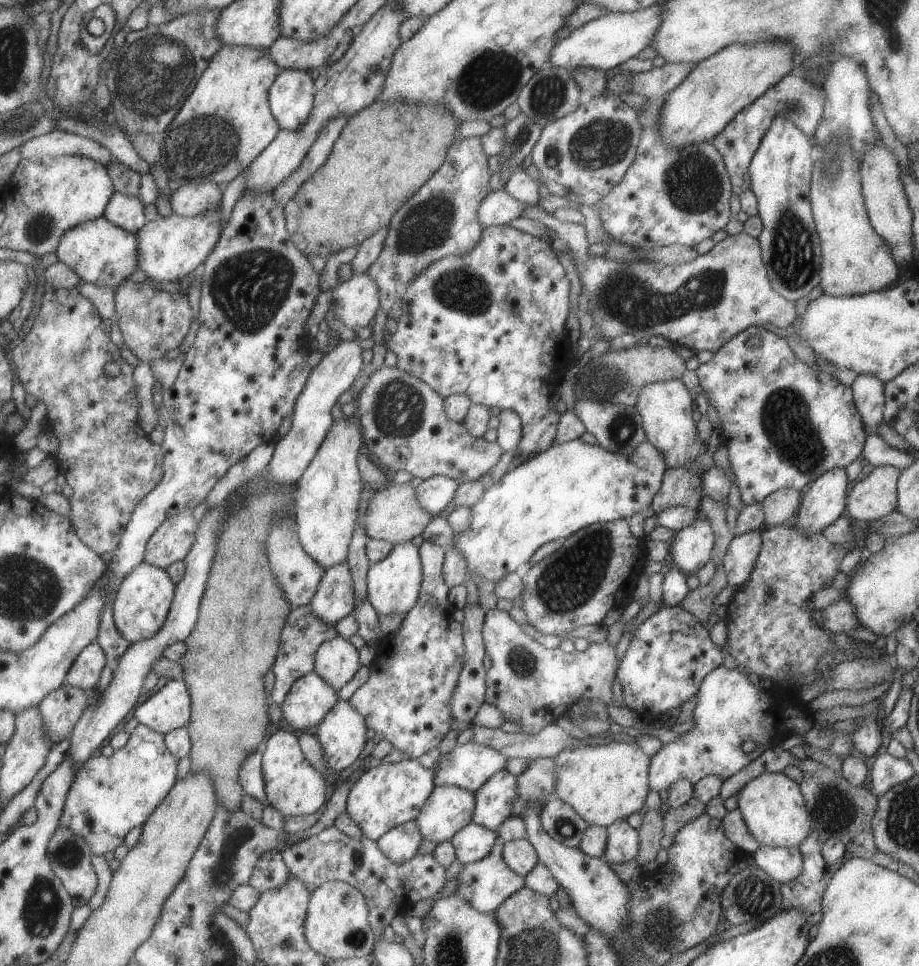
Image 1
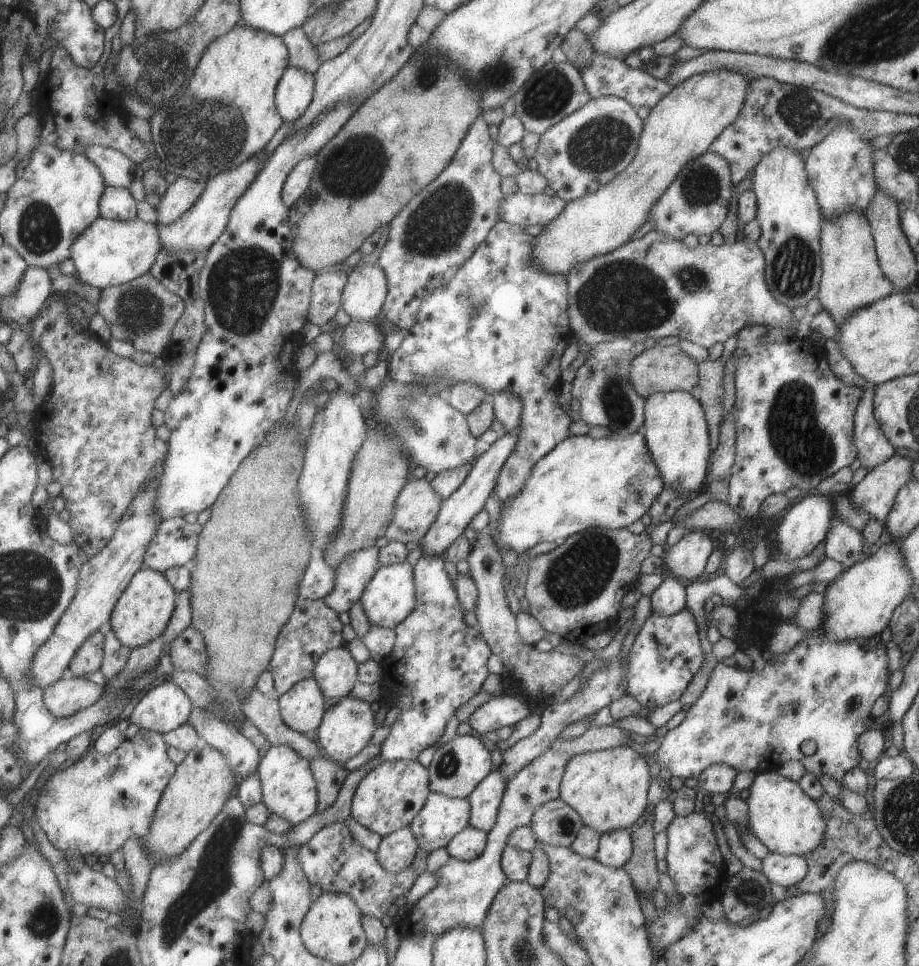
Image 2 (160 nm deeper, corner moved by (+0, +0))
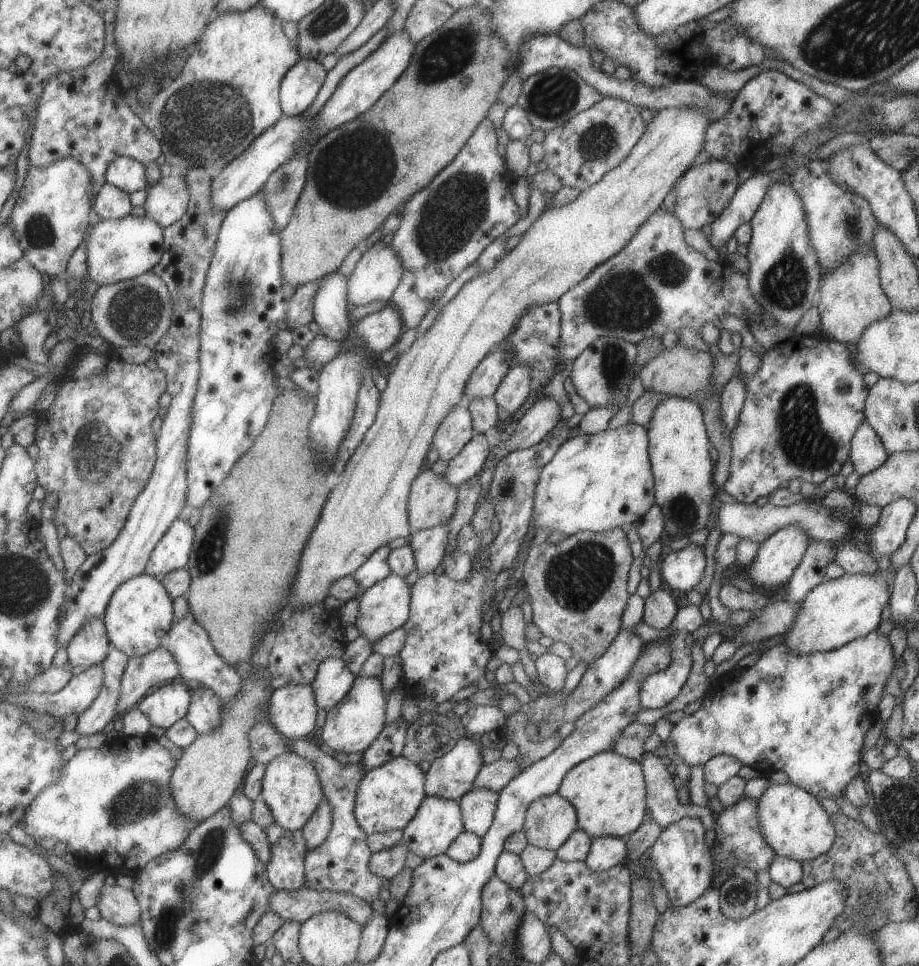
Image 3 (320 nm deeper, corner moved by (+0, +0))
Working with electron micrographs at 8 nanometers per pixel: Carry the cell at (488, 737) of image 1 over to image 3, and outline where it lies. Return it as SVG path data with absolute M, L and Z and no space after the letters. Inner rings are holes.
M637 720L630 722L617 737L612 750L617 755L639 762L644 753L643 742L647 736L653 734L652 730L652 725L643 724Z

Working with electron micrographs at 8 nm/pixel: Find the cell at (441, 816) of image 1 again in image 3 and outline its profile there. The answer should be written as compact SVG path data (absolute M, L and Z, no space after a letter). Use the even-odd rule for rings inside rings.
M425 796L411 820L402 829L402 844L423 860L442 855L453 839L464 830L458 801Z

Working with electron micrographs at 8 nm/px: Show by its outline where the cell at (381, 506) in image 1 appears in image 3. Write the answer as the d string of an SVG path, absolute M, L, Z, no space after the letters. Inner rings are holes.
M424 466L411 482L406 513L411 531L443 525L456 509L458 492L443 475L434 474Z

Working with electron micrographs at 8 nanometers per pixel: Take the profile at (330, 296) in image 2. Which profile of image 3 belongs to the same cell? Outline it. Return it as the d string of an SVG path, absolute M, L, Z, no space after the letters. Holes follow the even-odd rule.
M315 281L298 286L287 301L285 322L287 328L291 331L297 326L308 325L312 321L312 296L315 292Z

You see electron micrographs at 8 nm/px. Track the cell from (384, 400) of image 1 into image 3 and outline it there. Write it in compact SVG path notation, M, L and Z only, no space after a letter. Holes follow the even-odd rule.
M455 405L438 424L432 438L438 458L447 461L453 458L475 433L466 406Z

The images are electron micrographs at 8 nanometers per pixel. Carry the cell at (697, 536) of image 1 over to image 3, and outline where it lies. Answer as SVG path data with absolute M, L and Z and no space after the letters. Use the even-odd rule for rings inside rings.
M690 544L679 551L666 549L659 566L660 582L669 590L677 592L687 593L697 588L705 568L703 551L703 548L696 544Z

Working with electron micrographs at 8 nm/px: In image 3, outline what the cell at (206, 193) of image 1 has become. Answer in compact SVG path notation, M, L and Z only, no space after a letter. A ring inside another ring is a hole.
M173 173L168 177L159 177L146 191L147 198L143 204L145 214L163 228L179 220L188 208L188 186L181 174Z

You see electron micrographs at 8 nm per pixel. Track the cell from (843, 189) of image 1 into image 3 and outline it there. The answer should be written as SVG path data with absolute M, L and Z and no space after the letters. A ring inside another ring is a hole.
M859 247L844 263L821 277L816 307L820 316L819 334L844 345L856 345L868 325L889 316L892 308L879 282L873 249Z

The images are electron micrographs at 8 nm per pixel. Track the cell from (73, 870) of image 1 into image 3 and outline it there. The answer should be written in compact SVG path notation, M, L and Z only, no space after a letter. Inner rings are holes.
M121 886L105 887L98 904L102 918L108 923L128 927L142 924L142 908L136 892Z

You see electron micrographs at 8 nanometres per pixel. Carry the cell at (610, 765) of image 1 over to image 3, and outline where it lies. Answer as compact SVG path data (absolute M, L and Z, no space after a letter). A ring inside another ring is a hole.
M615 751L594 754L572 766L559 783L558 793L569 801L577 815L577 826L592 839L600 836L625 838L645 820L646 786L639 762L617 755Z

